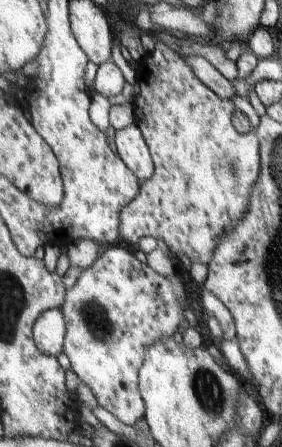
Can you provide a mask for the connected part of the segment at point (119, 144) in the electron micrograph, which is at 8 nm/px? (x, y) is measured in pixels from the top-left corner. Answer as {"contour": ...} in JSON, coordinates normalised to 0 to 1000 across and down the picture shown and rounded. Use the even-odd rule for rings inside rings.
{"contour":[[[482,273],[429,291],[408,289],[401,315],[422,353],[500,407],[550,389],[550,365],[528,324]]]}

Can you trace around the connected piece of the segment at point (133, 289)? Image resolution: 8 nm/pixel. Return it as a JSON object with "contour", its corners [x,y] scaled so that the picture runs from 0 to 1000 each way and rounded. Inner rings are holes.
{"contour":[[[390,548],[351,570],[330,595],[298,604],[255,644],[234,653],[234,671],[216,689],[234,707],[238,747],[227,790],[252,826],[326,875],[348,904],[450,953],[486,953],[514,940],[518,904],[496,872],[496,828],[514,814],[521,783],[585,752],[631,752],[635,725],[656,714],[649,685],[670,676],[649,631],[628,617],[592,622],[557,613],[528,588],[507,588],[479,564],[450,555]]]}

